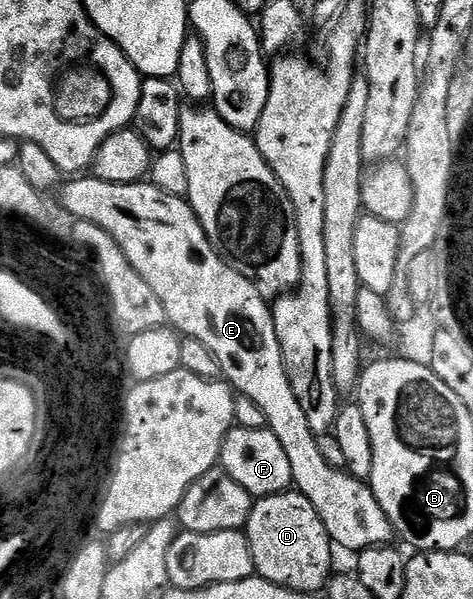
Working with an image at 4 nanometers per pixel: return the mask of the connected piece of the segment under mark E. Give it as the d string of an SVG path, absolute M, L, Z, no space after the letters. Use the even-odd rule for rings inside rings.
M86 176L71 177L67 181L70 183L66 182L61 187L63 190L60 201L63 208L69 212L71 219L91 222L110 234L128 258L128 263L132 264L132 268L143 277L144 283L150 285L159 298L160 304L166 309L169 325L179 335L195 338L206 346L218 361L221 377L229 382L241 397L252 400L258 405L260 412L264 412L265 429L271 430L276 440L280 440L284 453L288 455L288 464L292 464L294 486L298 493L306 497L308 504L316 508L320 520L324 520L324 528L331 543L338 548L343 546L346 550L354 550L353 552L382 548L393 543L390 541L395 541L394 529L384 508L380 508L374 489L345 469L330 466L328 460L320 456L320 448L316 448L316 435L311 430L308 416L304 416L304 408L300 408L300 400L296 400L296 392L292 392L292 384L286 375L280 340L276 340L271 303L253 282L236 272L212 248L200 220L185 197L164 192L146 180L112 184L108 180L93 176L82 177Z

